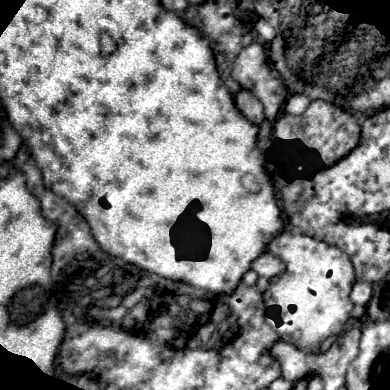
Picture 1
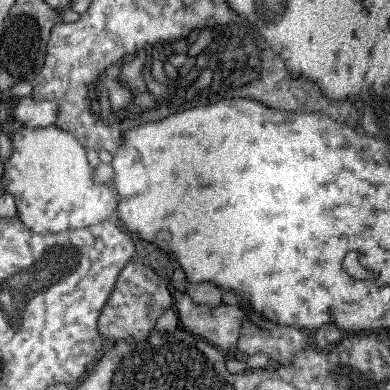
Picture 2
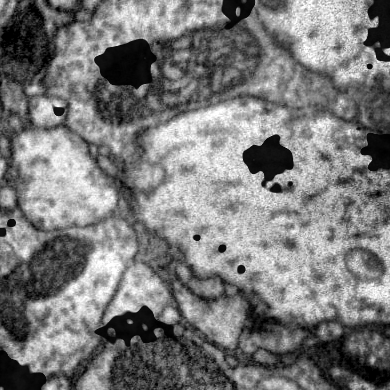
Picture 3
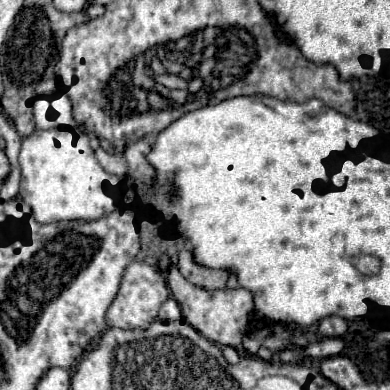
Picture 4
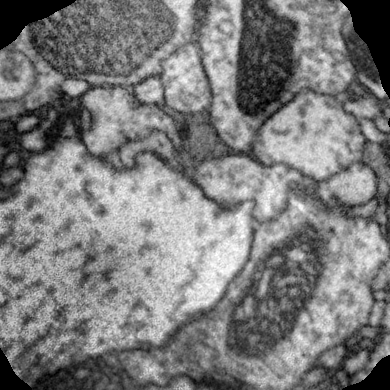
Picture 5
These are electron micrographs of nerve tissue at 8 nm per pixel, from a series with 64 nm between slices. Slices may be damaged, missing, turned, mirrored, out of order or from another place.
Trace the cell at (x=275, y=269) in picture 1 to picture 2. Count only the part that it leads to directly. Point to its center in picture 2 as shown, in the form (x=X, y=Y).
(x=104, y=174)

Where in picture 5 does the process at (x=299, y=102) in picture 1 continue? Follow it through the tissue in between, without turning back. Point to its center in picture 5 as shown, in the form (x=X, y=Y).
(x=148, y=91)

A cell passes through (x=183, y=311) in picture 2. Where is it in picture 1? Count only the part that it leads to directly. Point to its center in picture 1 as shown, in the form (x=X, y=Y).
(x=251, y=69)

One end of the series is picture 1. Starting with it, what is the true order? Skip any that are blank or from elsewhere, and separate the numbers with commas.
1, 2, 3, 4, 5

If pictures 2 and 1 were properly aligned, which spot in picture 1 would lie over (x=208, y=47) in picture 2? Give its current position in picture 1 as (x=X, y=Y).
(x=99, y=308)

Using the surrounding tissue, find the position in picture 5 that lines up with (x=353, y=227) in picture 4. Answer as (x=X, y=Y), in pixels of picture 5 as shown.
(x=48, y=261)

